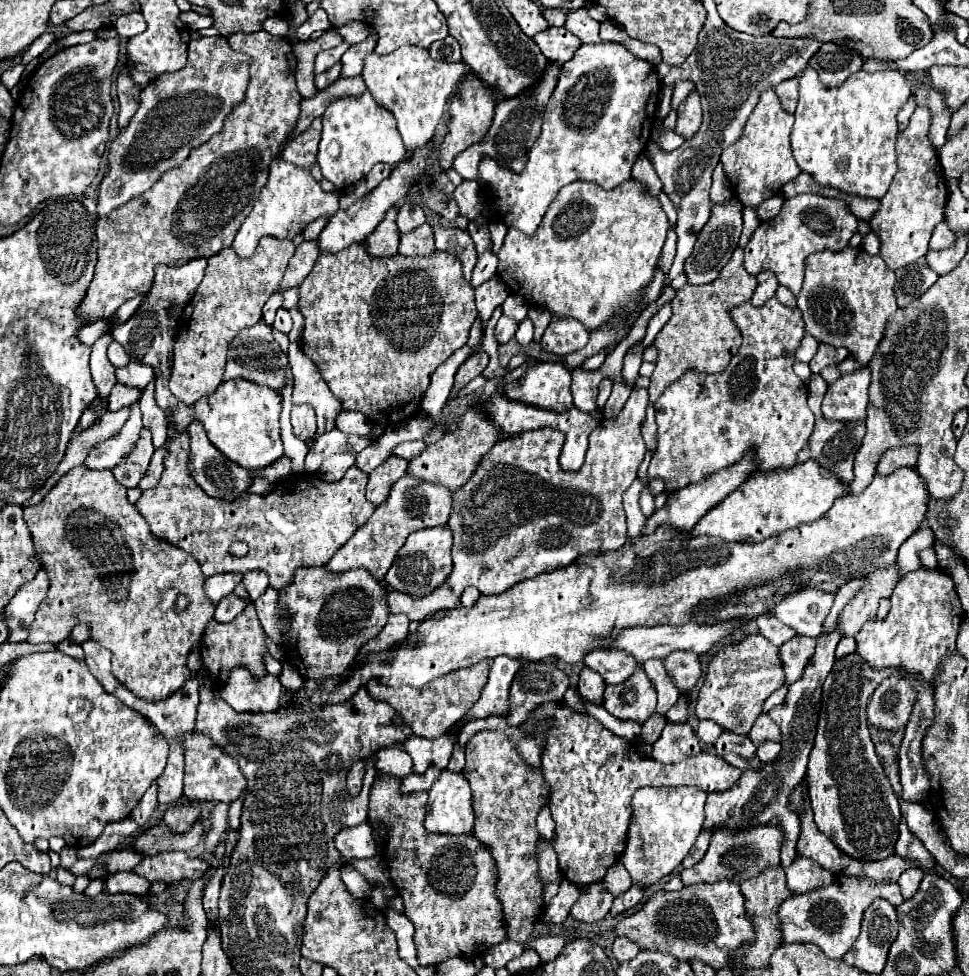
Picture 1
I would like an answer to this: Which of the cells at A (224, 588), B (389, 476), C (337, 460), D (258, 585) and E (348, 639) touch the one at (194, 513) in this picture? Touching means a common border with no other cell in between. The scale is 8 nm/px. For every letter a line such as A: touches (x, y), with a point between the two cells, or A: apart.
A: touches (224, 573)
B: touches (365, 494)
C: touches (338, 479)
D: touches (261, 571)
E: touches (296, 571)

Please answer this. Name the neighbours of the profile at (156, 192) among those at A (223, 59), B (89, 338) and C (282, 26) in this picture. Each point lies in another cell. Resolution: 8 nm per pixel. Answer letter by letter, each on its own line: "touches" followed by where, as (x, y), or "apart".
A: touches (204, 141)
B: touches (95, 321)
C: touches (271, 34)

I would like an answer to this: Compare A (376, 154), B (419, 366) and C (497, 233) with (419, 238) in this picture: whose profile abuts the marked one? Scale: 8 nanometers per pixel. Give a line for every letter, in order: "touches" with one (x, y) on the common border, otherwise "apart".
A: apart
B: touches (416, 255)
C: apart

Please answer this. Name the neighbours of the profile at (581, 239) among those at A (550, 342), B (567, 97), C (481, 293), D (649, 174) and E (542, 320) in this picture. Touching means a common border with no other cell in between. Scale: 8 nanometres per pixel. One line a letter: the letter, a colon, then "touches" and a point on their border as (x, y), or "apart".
A: touches (575, 319)
B: touches (557, 194)
C: touches (503, 283)
D: touches (645, 185)
E: touches (543, 307)

